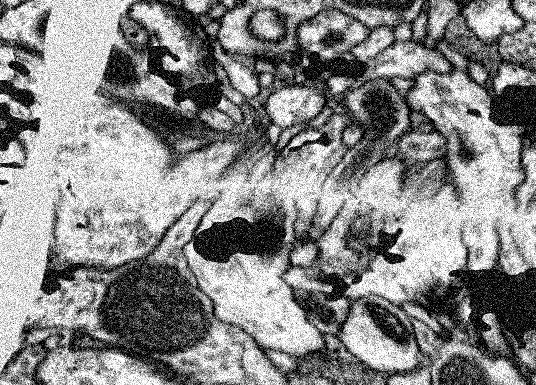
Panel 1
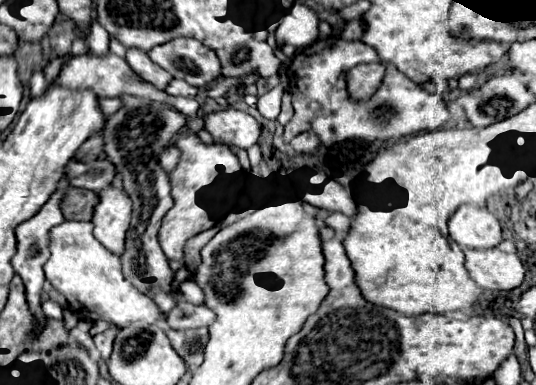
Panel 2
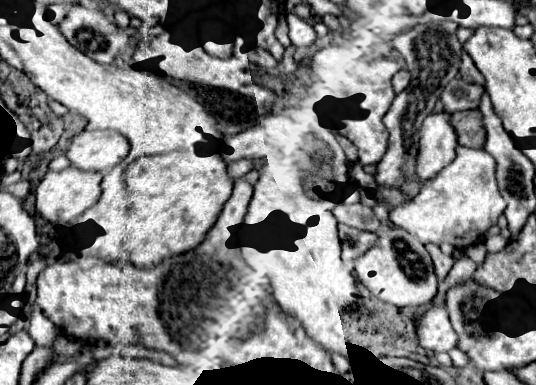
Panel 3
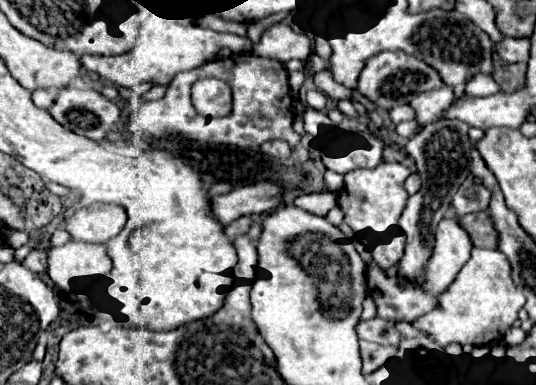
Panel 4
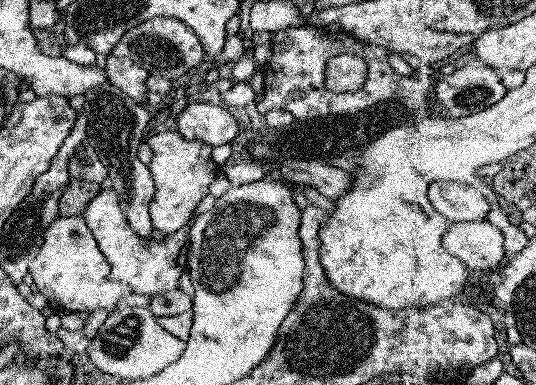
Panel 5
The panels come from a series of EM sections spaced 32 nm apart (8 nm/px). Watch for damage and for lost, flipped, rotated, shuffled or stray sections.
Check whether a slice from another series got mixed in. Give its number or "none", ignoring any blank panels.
none

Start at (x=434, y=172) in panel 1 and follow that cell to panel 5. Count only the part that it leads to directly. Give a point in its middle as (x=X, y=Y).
(x=78, y=194)

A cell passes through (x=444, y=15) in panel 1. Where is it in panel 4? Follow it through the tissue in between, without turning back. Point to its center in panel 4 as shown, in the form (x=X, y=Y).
(x=513, y=50)

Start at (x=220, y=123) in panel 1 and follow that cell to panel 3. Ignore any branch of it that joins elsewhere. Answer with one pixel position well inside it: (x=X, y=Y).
(x=260, y=56)

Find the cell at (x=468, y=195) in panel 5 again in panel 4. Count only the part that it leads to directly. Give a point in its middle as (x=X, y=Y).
(x=98, y=223)

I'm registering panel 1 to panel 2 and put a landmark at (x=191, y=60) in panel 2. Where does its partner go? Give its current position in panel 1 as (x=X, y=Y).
(x=327, y=31)

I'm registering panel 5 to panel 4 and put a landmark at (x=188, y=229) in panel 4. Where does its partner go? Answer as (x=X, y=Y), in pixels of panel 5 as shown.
(x=366, y=204)

